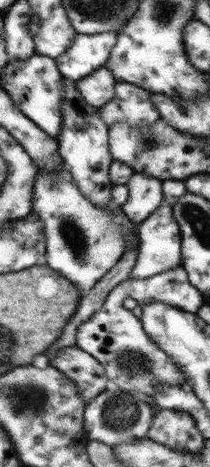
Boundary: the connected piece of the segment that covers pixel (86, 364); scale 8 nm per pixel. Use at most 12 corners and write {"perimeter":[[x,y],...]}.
{"perimeter":[[78,347],[51,365],[75,384],[83,405],[109,386],[104,366]]}

